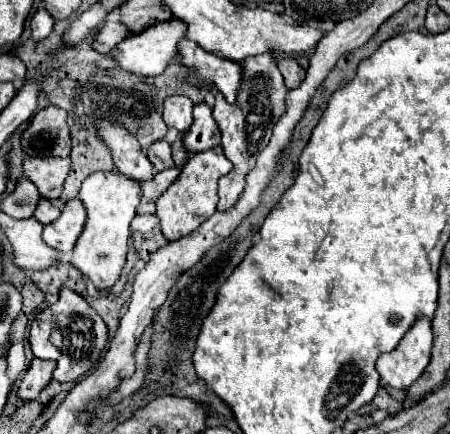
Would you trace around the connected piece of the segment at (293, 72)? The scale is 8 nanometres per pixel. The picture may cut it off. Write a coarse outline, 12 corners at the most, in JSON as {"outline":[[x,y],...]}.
{"outline":[[292,57],[278,63],[288,89],[304,81],[304,69]]}

